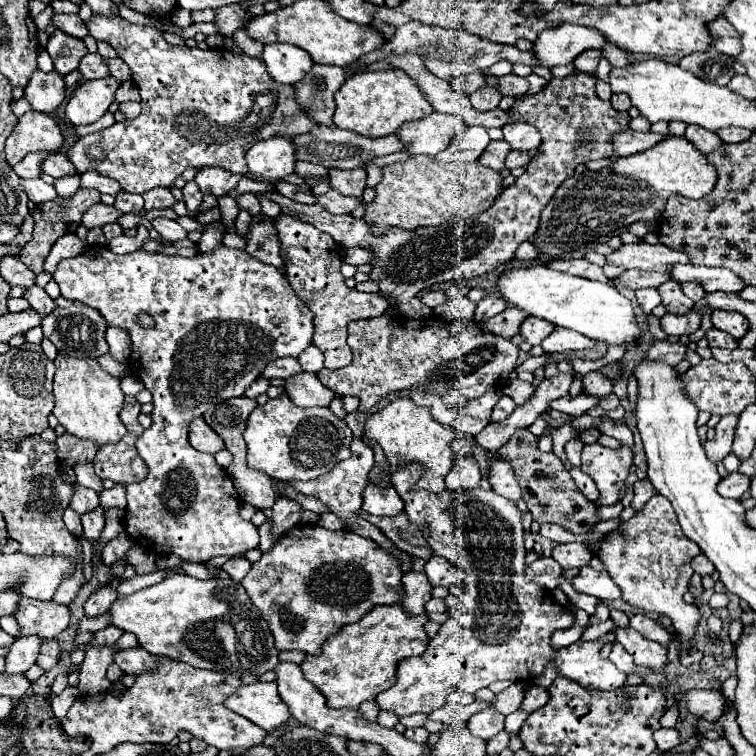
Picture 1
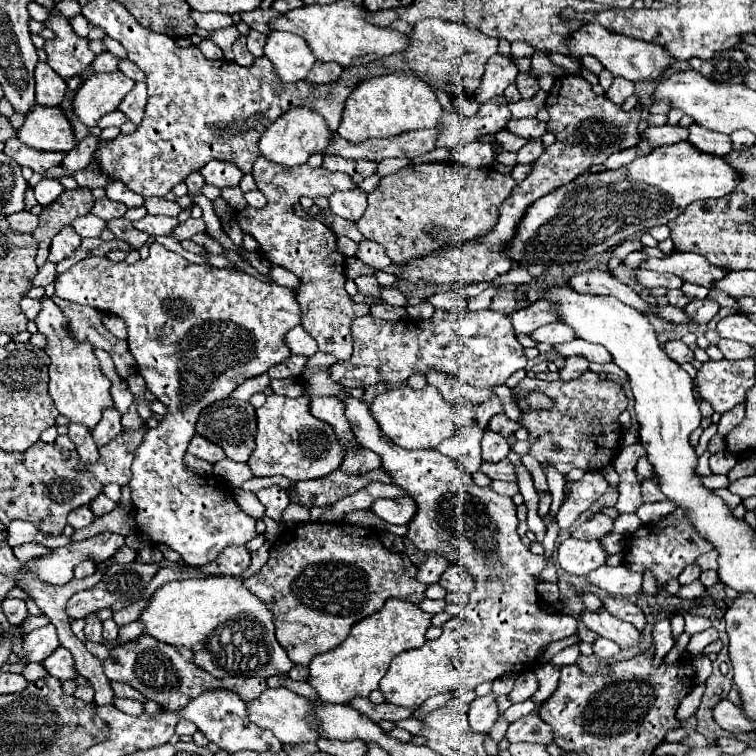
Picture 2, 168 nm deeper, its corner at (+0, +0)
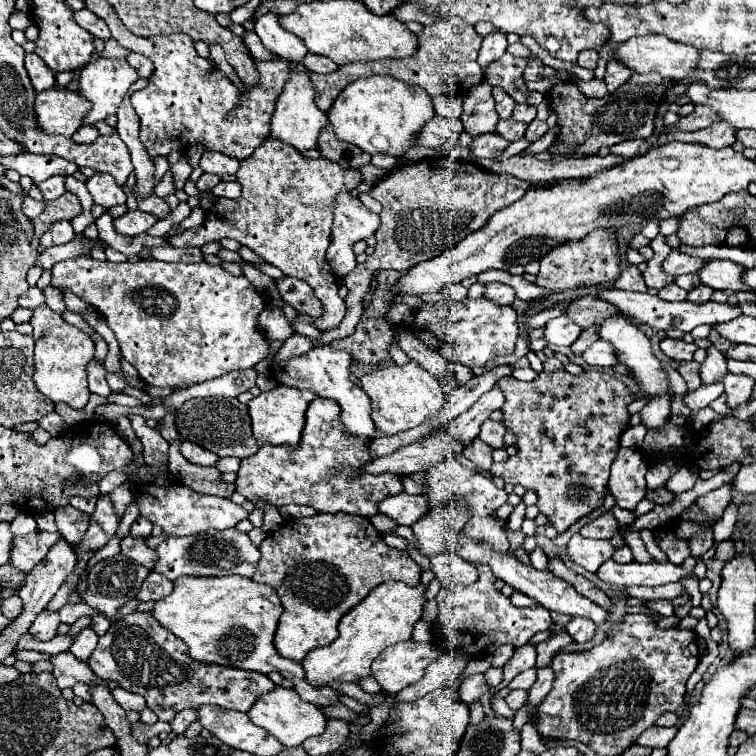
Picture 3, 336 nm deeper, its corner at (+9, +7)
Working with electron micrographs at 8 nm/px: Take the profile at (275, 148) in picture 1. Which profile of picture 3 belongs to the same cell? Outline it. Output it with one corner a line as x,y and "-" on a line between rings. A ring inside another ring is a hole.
292,62
292,66
294,68
290,70
290,80
284,84
284,90
276,102
276,110
270,122
270,136
294,146
296,150
308,150
308,148
316,148
318,132
328,124
328,118
322,110
318,110
314,102
316,92
312,88
308,68
302,62

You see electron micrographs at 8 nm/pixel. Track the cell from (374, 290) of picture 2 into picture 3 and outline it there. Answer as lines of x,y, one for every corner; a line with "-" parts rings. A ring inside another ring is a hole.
438,156
438,158
420,160
420,162
414,162
414,164
404,164
402,168
394,168
392,172
388,172
388,176
382,178
372,190
372,198
378,200
384,206
384,210
380,214
382,224
374,234
376,236
374,254
368,256
368,262
358,264
354,268
354,272
338,278
338,284
342,284
350,290
348,298
346,298
346,316
342,318
342,322
336,328
324,330
320,334
320,344
326,346
334,340
350,336
356,330
356,324
358,324
358,320
362,316
362,308
364,308
362,306
364,294
370,290
372,272
376,272
376,270
400,270
400,272
404,272
404,270
410,270
418,262
424,262
424,260
430,260
430,258
442,254
446,248
452,248
454,244
464,240
468,234
480,230
490,220
490,216
494,212
502,210
506,204
520,200
526,194
528,188
530,188
528,182
522,182
514,176
490,174
486,170
482,172
472,162
462,162
462,160
454,160
454,158
448,158
448,156

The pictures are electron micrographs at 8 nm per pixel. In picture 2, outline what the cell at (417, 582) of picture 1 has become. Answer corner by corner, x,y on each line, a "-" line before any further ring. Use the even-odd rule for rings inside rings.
427,555
427,559
419,565
419,571
417,571
417,581
425,583
425,585
433,585
439,581
441,573
445,571
447,567
447,559
443,557
437,557
437,555

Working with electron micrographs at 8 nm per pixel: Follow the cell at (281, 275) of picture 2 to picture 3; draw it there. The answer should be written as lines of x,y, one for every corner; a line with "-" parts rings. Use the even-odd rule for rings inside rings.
282,278
276,282
280,296
286,304
290,304
296,312
310,316
312,320
322,316
322,302
316,298
314,290
302,282
302,280
294,280
294,278

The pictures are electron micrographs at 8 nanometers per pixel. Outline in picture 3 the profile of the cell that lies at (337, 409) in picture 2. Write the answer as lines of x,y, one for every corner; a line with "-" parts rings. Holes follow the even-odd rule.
318,398
306,410
306,426
302,430
302,440
300,440
298,448
290,448
288,444
286,446
264,444
254,456
242,460
234,486
236,486
236,492
242,494
250,502
264,500
274,506
306,504
306,506
312,506
316,512
346,512
346,514
360,514
360,516
372,518
374,514
378,514
378,502
382,502
388,496
400,494
404,488
402,488
400,476
396,476
396,474
384,472
384,474
374,476
374,474
362,470
366,464
370,464
374,460
370,444
372,444
372,438
352,436
344,428
344,424
340,420
340,406
334,404
334,400
-
340,468
350,468
354,472
354,476
352,478
344,476
340,472

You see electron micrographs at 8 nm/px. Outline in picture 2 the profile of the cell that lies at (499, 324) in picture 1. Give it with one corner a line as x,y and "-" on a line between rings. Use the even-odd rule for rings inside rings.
543,299
531,303
525,309
511,313
511,323
517,335
521,333
529,335
531,331
535,331
535,327
541,327
543,323
551,323
551,321
555,321
555,315
549,315
549,303
545,303

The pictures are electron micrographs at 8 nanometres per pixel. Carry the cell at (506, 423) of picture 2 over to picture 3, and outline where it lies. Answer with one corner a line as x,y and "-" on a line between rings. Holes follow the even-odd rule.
486,420
482,424
480,440
486,442
488,446
492,446
492,448
506,448
506,444
504,444
504,432
506,432
504,424
494,422
494,420

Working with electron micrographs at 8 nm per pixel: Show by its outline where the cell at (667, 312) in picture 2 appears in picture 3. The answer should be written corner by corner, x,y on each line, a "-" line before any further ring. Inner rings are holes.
596,288
596,294
598,294
598,298
604,298
606,302
614,304
622,312
636,318
640,324
646,324
646,326
652,326
652,328
658,328
658,330
678,328
682,332
692,332
700,324
716,326
720,322
734,320
736,316
742,314
740,306
718,304
718,302
712,302
712,300
706,302
706,304
692,304
688,300
684,300
684,302
666,302
666,300
662,300
658,296
650,296
646,292
624,292
624,290
616,290
616,288

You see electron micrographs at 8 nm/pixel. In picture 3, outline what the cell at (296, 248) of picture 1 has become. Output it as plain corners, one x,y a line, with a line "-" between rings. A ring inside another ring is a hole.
266,138
256,148
256,152
250,154
250,158
240,162
236,176
238,176
238,182
242,184
240,198
236,198
236,200
216,198
214,206
206,212
204,222
196,228
184,230
182,234
174,234
170,238
170,246
174,246
174,248
198,246
200,248
208,242
218,242
222,238
238,240
242,246
248,246
252,252
256,252
268,264
280,268
286,276
304,280
316,292
316,296
322,300
322,306
324,306
322,320
314,320
314,326
318,330
338,326
340,320
344,318
346,308
344,308
344,300
338,296
336,276
334,276
330,264
326,262
326,248
330,242
330,228
332,228
332,216
334,216
334,208
336,208
336,196
340,192
352,192
362,182
360,170
342,168
322,156
316,160
308,160
302,154
298,154
294,148
290,148
290,144
282,144
282,140
276,140
276,138

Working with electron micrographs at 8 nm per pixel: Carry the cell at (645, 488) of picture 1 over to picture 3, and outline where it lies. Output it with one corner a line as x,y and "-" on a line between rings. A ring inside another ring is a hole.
656,488
656,490
648,492
648,494
646,494
646,498
648,498
648,500
652,500
652,502
656,502
656,504
670,504
670,502
674,500
674,494
672,494
672,492
668,492
666,488

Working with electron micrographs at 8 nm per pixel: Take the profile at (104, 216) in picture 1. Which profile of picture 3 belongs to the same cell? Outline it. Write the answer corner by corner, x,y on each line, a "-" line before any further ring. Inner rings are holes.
94,172
94,176
86,180
86,186
88,186
94,202
102,204
106,210
116,204
126,204
124,190
116,184
116,180
110,174

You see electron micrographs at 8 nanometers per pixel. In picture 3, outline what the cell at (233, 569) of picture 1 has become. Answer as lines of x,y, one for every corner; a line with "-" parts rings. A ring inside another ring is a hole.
236,528
228,530
206,530
204,534
194,536
170,536
158,548
158,564
156,572
162,572
168,580
176,580
180,576
230,576
240,574
252,578
260,560
260,550
250,542
248,534
238,532

